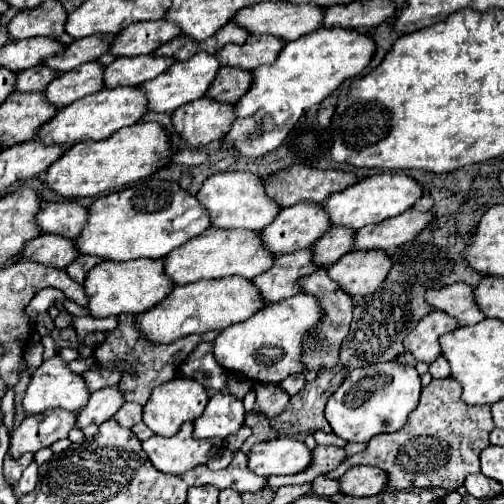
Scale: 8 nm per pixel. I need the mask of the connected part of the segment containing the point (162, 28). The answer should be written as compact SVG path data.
M150 20L124 28L110 44L110 52L116 56L140 56L152 54L160 44L180 36L180 30L168 20Z

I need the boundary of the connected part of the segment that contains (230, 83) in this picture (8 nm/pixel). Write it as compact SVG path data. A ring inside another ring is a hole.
M222 66L214 84L208 90L208 96L220 102L236 104L252 86L252 72L232 66Z

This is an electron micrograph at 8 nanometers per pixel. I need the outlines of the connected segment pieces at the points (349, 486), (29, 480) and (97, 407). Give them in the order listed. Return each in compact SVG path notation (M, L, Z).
M354 466L342 478L342 494L348 496L376 496L388 484L388 474L374 466Z
M32 462L32 464L24 470L22 478L12 486L12 488L14 488L14 494L16 494L18 498L20 498L20 496L26 496L28 492L32 492L32 488L36 486L36 482L38 482L38 464Z
M108 386L98 392L92 392L86 408L78 414L78 428L84 428L88 424L102 424L110 420L116 410L120 410L124 404L124 394L120 392L120 386Z

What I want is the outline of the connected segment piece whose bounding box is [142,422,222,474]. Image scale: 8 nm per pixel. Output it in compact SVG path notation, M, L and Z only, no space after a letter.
M186 422L178 434L170 438L152 436L142 442L142 448L160 472L184 474L198 464L206 464L222 448L220 438L196 440L192 438L192 430L194 424Z

